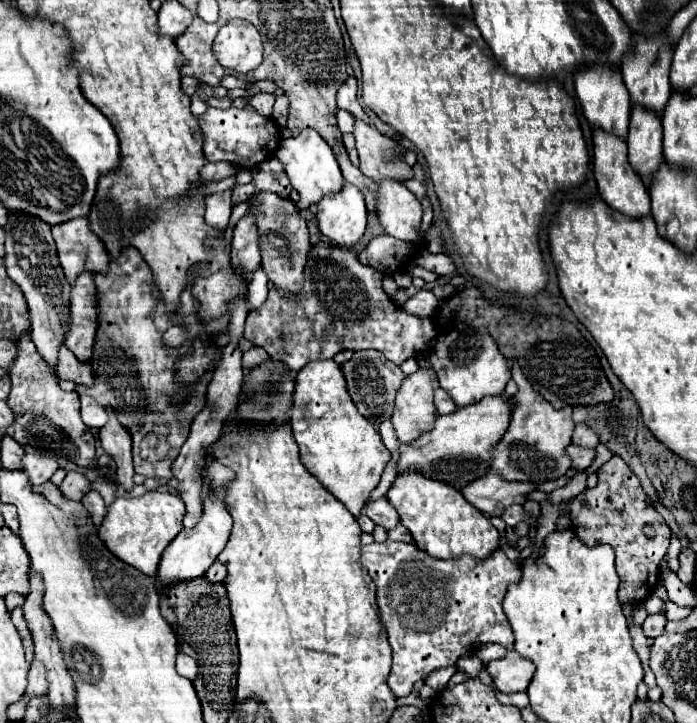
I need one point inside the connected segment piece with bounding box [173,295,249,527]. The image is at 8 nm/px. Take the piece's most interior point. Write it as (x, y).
(223, 393)

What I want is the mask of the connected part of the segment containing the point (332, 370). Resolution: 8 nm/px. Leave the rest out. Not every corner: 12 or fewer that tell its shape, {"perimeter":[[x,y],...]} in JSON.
{"perimeter":[[333,359],[297,373],[307,471],[359,517],[391,455]]}

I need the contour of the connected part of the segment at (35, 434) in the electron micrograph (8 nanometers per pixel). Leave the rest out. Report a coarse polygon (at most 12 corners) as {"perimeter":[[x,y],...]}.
{"perimeter":[[31,333],[15,339],[7,435],[77,467],[95,461],[79,395]]}

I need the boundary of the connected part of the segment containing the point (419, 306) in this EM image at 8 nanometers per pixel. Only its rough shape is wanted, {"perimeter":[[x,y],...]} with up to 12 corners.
{"perimeter":[[421,289],[401,309],[409,315],[429,317],[439,299]]}

